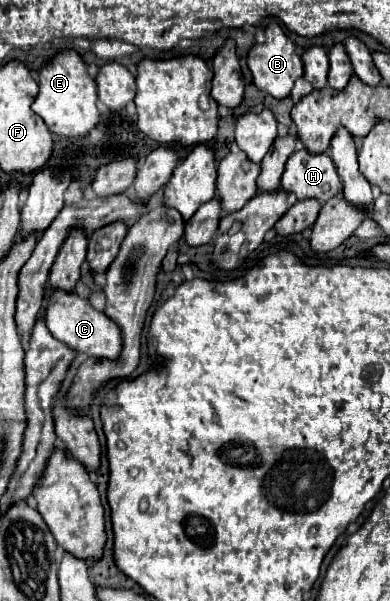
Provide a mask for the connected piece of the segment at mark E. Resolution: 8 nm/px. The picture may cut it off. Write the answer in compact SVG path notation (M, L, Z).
M61 50L49 58L39 70L39 94L33 102L33 110L43 118L53 134L79 138L85 136L99 122L95 80L87 74L83 58L75 50Z

